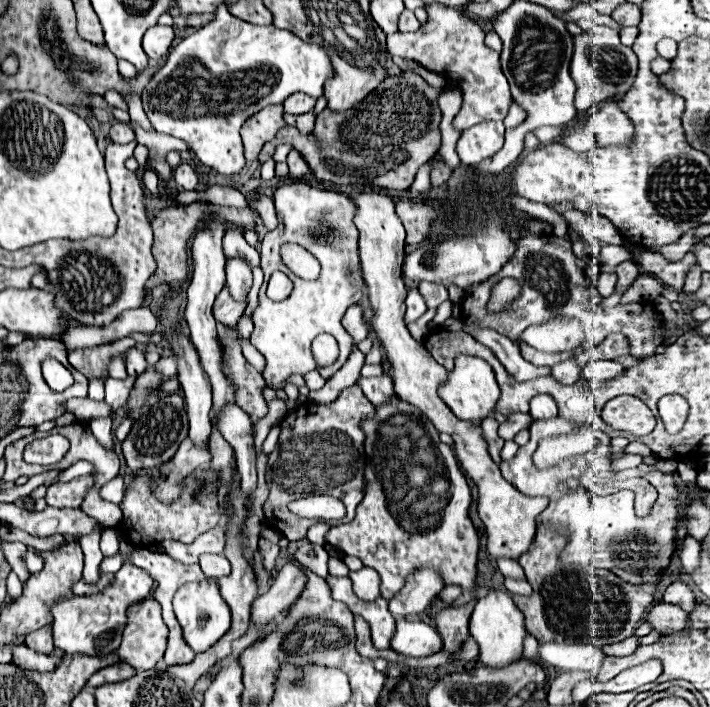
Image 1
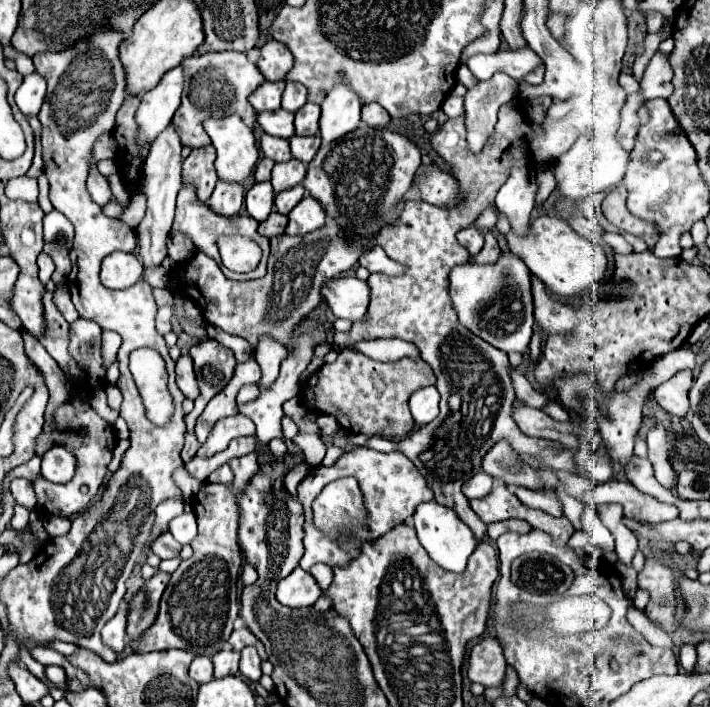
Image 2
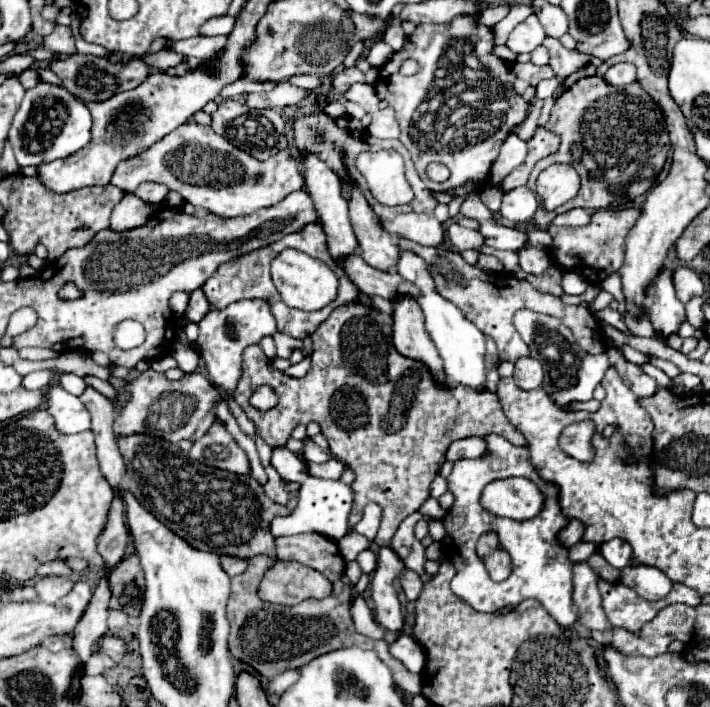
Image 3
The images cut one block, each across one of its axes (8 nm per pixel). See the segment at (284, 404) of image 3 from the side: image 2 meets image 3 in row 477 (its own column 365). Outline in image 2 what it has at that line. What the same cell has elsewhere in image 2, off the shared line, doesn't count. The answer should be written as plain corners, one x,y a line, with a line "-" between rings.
344,348
334,364
324,364
298,392
300,402
318,414
334,416
346,432
404,438
414,430
408,398
414,390
436,382
432,368
422,358
402,358
398,362
376,362
354,348

